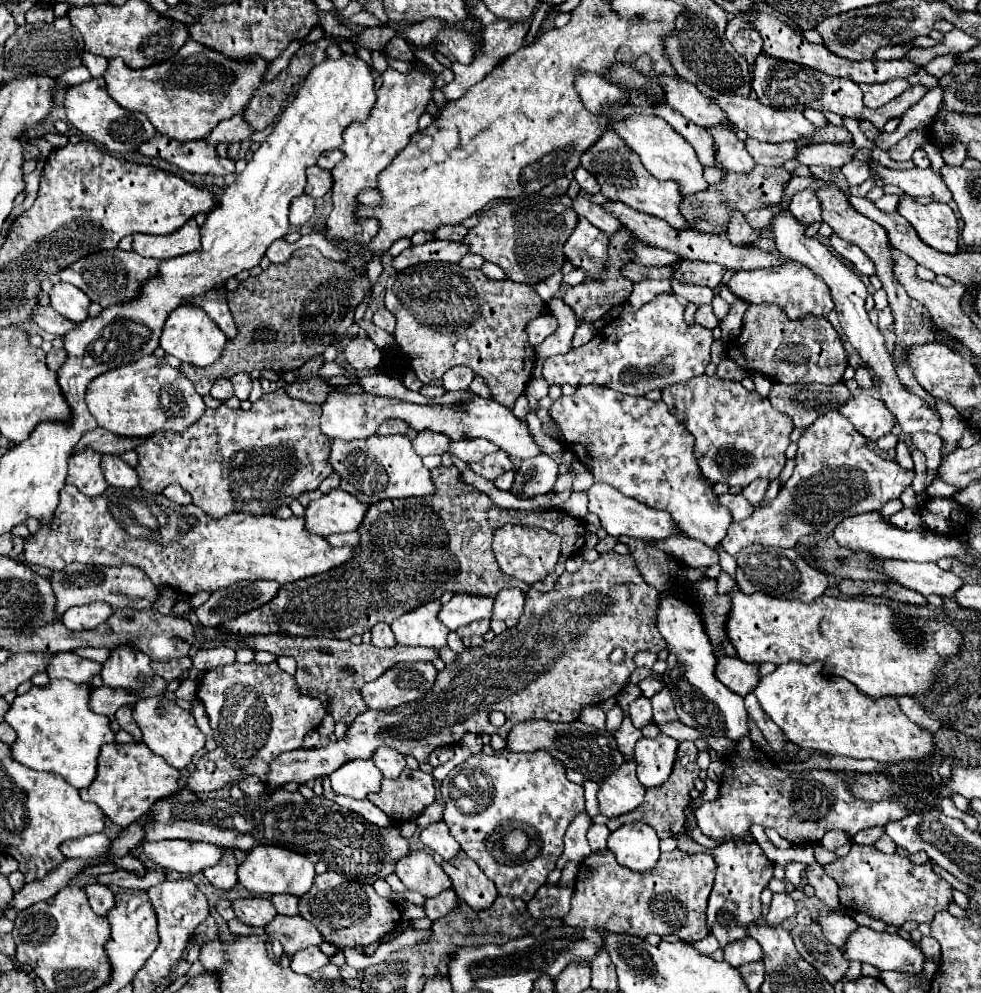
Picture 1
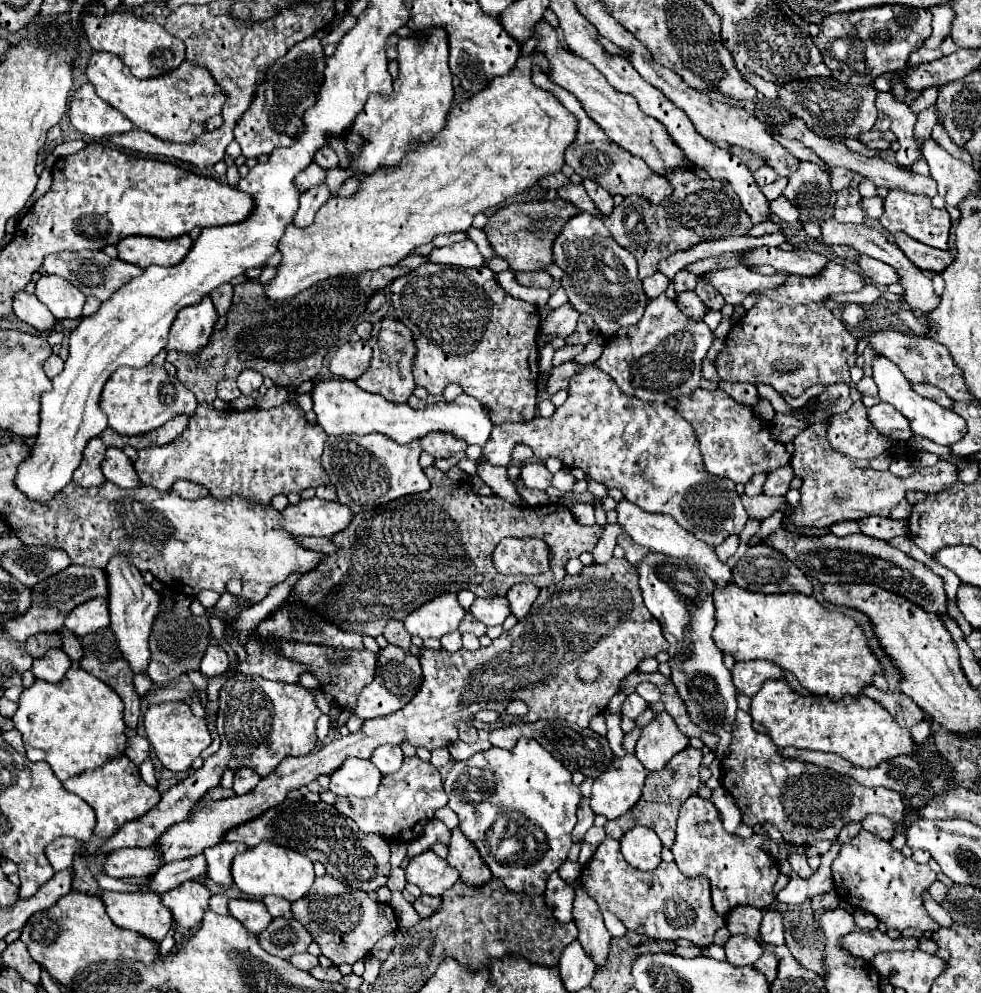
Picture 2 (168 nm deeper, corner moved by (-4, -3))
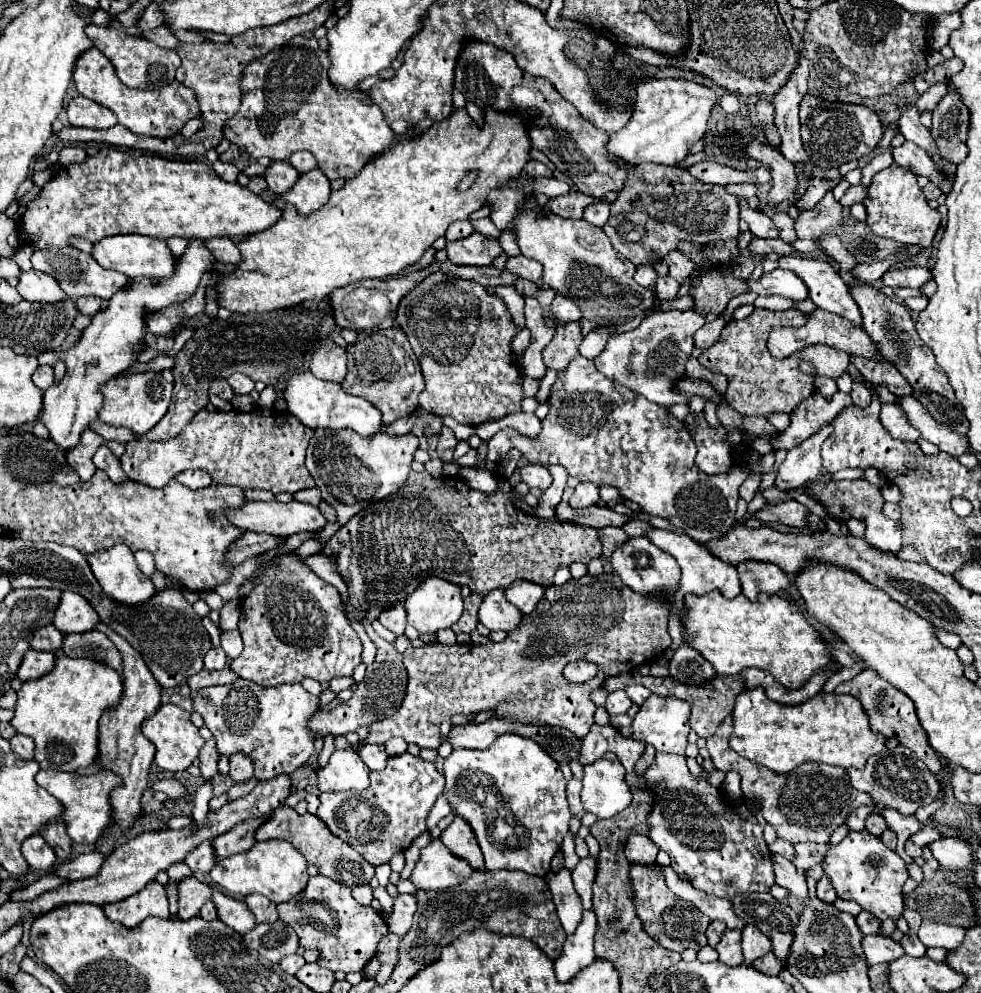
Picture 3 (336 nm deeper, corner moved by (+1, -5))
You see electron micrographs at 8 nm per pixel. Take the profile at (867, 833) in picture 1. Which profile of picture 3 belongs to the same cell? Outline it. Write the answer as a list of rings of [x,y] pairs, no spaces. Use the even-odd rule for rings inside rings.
[[[874,812],[872,816],[866,818],[866,830],[868,830],[870,834],[874,834],[874,836],[880,836],[880,834],[886,830],[884,818],[882,818],[878,812]]]

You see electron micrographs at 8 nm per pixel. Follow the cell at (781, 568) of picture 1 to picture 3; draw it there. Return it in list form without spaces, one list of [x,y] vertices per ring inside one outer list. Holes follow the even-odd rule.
[[[740,562],[736,566],[742,582],[742,594],[756,600],[758,594],[776,594],[788,586],[786,574],[768,562]]]

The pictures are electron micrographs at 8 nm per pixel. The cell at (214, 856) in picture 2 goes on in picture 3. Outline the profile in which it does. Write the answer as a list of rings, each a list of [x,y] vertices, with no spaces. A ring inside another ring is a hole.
[[[268,816],[262,818],[252,818],[246,822],[240,822],[238,826],[234,826],[234,830],[228,830],[226,834],[220,834],[218,838],[214,838],[214,850],[218,858],[226,858],[230,854],[238,854],[238,852],[246,852],[250,850],[256,840],[254,834],[258,830],[258,824],[264,822]]]

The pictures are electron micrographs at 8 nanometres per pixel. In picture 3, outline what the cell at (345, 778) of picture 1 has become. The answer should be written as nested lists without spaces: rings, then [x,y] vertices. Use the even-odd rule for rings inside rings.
[[[352,748],[336,750],[328,764],[316,770],[320,792],[336,790],[364,790],[368,786],[368,766]]]

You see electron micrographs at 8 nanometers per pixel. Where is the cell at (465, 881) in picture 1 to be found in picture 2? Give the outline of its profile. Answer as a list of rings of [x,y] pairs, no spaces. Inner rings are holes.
[[[459,828],[453,830],[447,864],[459,872],[461,882],[471,884],[473,888],[479,888],[479,884],[487,884],[493,878],[475,846],[459,832]]]

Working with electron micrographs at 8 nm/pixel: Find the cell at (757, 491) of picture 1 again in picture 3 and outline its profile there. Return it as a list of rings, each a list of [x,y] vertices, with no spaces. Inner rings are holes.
[[[824,424],[816,434],[806,438],[800,446],[792,448],[782,462],[774,486],[780,490],[798,490],[808,480],[816,480],[822,468],[820,446],[832,434],[832,424]]]

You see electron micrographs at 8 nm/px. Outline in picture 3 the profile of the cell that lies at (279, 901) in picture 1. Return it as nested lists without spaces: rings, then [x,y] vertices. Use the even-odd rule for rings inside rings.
[[[250,894],[244,898],[246,906],[250,908],[250,912],[256,916],[256,922],[276,922],[278,920],[278,912],[276,912],[276,904],[268,898],[264,898],[262,894]]]

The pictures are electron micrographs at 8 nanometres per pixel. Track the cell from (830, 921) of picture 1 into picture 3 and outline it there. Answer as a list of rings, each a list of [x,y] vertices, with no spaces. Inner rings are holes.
[[[876,934],[876,936],[864,936],[862,940],[864,946],[864,954],[866,954],[866,962],[870,966],[874,964],[882,964],[882,962],[894,962],[896,958],[904,956],[904,948],[894,942],[888,936]]]

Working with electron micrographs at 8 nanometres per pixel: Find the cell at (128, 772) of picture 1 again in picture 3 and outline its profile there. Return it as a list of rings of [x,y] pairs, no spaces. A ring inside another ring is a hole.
[[[40,770],[36,774],[38,786],[44,786],[54,798],[60,800],[64,812],[62,820],[66,822],[66,832],[70,840],[76,844],[94,844],[98,834],[102,834],[112,824],[112,808],[110,808],[110,792],[122,784],[122,778],[114,772],[96,772],[90,776],[66,774],[58,770]]]

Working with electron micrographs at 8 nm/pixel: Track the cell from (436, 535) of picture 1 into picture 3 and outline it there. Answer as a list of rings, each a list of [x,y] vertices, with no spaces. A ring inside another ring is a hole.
[[[412,472],[402,490],[358,512],[354,518],[350,518],[350,522],[340,526],[324,546],[324,554],[334,554],[338,558],[338,570],[348,584],[350,604],[344,606],[344,612],[360,622],[360,608],[364,608],[368,620],[372,622],[386,606],[404,600],[414,588],[420,586],[422,578],[428,576],[438,576],[452,584],[468,586],[472,592],[480,594],[488,594],[494,588],[508,588],[518,578],[536,582],[540,586],[550,586],[560,566],[570,566],[574,562],[590,564],[590,560],[602,556],[602,544],[596,528],[568,522],[562,524],[556,518],[540,520],[532,514],[516,512],[510,500],[511,491],[509,482],[498,480],[498,488],[490,496],[472,490],[466,482],[458,482],[458,478],[452,476],[434,478],[428,472]]]

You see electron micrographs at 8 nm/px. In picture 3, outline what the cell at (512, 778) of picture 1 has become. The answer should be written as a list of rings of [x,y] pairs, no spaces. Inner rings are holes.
[[[504,734],[486,750],[454,748],[444,760],[444,776],[444,796],[452,810],[472,826],[484,852],[486,870],[522,870],[532,876],[546,876],[550,872],[550,860],[568,834],[568,820],[572,814],[566,802],[566,780],[562,770],[546,750],[530,738]]]

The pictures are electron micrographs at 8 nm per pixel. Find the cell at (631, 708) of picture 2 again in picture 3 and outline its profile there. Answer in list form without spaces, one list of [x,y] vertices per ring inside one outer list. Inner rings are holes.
[[[624,690],[610,692],[608,698],[606,698],[606,704],[604,704],[604,708],[608,710],[608,714],[626,714],[630,706],[632,706],[632,702],[630,702],[630,698],[626,696]]]

